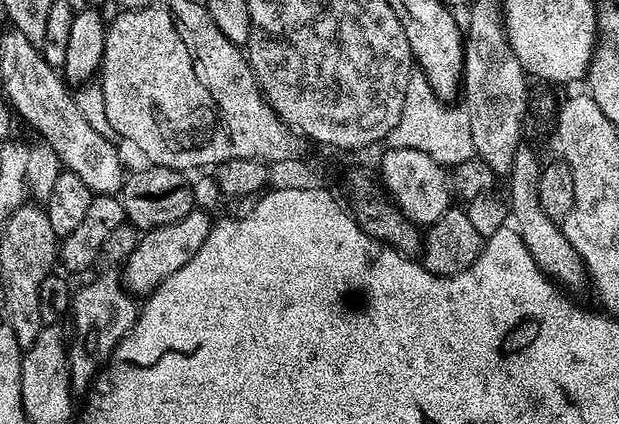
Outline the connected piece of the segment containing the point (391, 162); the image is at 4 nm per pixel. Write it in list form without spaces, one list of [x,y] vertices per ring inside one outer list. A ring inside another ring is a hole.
[[[393,146],[385,151],[380,158],[380,170],[378,169],[378,177],[384,189],[411,222],[415,222],[421,228],[432,226],[454,202],[449,171],[430,160],[426,152],[418,152],[414,148]]]

